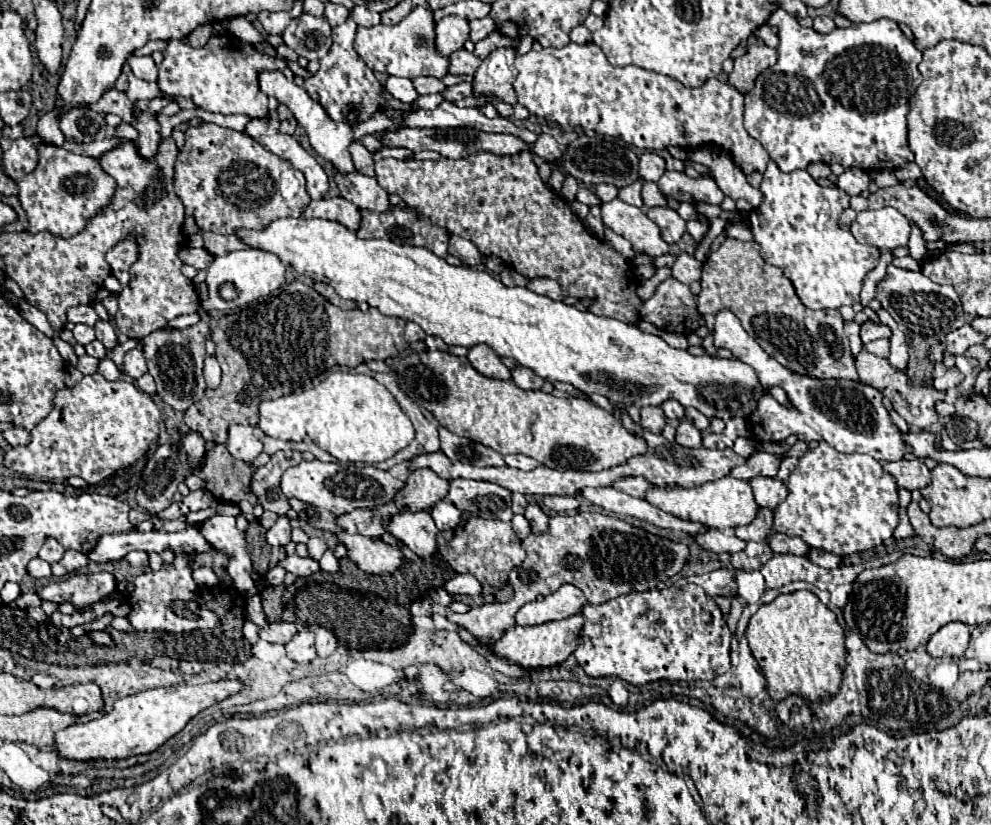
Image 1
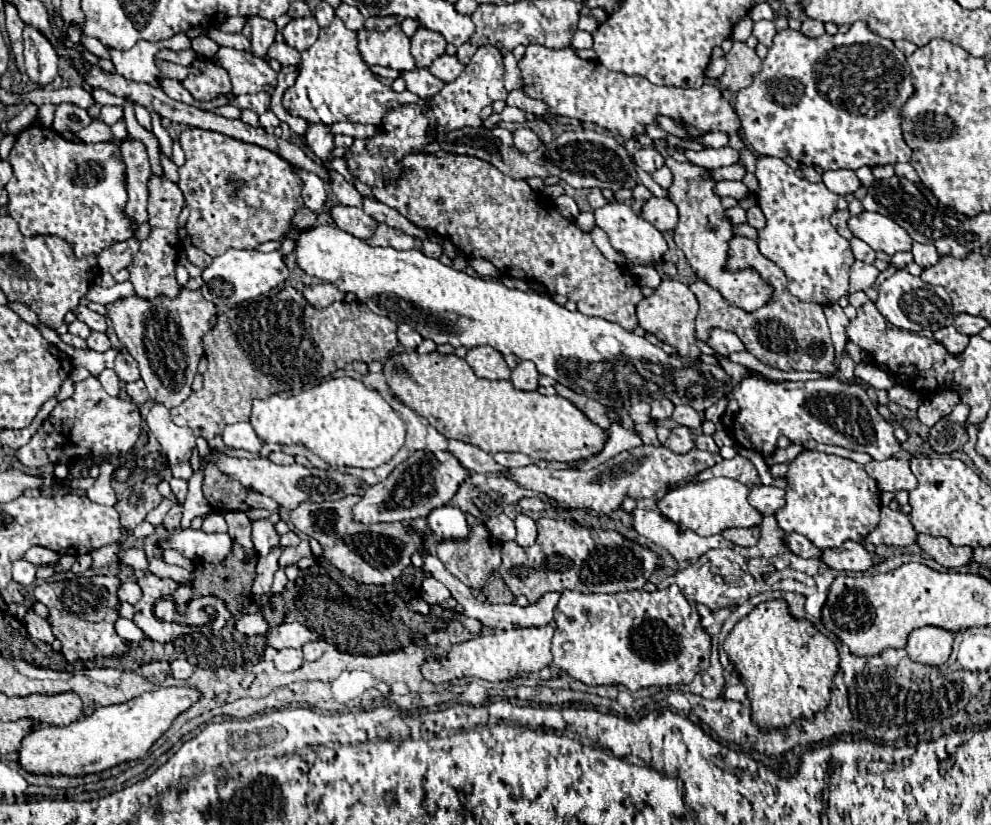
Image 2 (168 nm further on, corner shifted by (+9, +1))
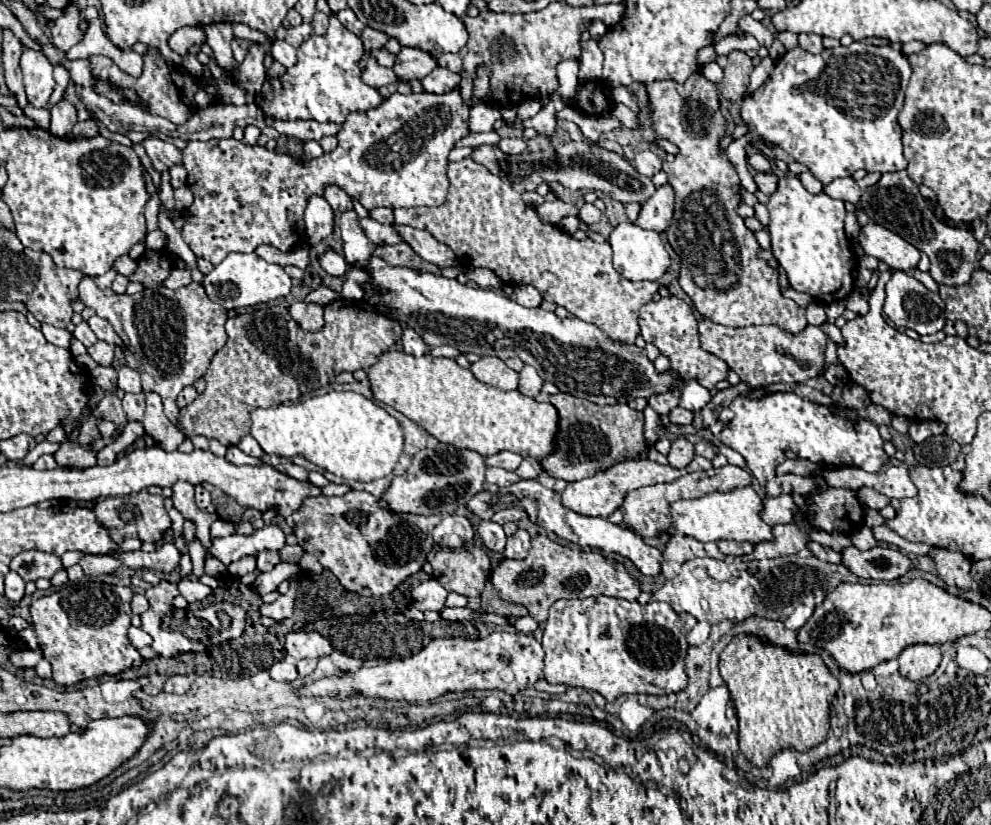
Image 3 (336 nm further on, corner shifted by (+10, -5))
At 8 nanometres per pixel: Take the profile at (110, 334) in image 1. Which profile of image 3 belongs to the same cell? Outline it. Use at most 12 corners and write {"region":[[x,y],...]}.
{"region":[[96,342],[88,354],[100,364],[110,366],[114,348],[106,342]]}

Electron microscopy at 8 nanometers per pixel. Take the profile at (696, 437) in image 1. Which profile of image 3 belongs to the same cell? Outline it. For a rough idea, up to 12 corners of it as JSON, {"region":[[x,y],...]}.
{"region":[[676,438],[668,452],[674,468],[686,468],[694,458],[694,444]]}

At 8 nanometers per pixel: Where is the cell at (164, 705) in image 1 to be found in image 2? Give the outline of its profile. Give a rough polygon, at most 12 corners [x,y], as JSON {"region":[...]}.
{"region":[[159,688],[69,726],[37,724],[19,764],[85,776],[139,760],[199,700]]}

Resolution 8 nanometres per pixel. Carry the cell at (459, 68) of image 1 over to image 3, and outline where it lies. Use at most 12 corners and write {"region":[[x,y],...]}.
{"region":[[436,66],[422,86],[444,94],[460,86],[460,74]]}

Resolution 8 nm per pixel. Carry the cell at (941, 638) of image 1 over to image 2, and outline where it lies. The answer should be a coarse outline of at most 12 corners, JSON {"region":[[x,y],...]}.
{"region":[[935,626],[909,634],[913,662],[939,668],[951,654],[953,632]]}

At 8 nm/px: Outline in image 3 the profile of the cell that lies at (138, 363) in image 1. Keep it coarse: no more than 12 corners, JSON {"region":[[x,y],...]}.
{"region":[[118,368],[118,388],[124,392],[142,392],[134,368]]}

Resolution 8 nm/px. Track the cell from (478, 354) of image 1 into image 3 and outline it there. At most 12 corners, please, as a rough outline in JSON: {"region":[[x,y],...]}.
{"region":[[482,356],[472,374],[494,388],[516,390],[518,372]]}

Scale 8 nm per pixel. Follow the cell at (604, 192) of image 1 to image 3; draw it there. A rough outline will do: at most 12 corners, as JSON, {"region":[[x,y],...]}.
{"region":[[594,204],[580,208],[580,218],[586,224],[594,224],[602,218]]}

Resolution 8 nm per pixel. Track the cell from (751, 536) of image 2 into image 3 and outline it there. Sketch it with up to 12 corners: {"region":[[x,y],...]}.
{"region":[[720,540],[726,556],[744,556],[754,550],[748,542]]}

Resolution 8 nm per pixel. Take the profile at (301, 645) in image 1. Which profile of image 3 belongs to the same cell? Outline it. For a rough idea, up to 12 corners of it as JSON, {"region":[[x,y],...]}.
{"region":[[276,662],[268,672],[274,680],[298,678],[296,666]]}

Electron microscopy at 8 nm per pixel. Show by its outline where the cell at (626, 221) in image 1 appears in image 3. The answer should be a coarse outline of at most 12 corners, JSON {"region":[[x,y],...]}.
{"region":[[620,222],[608,244],[628,280],[658,280],[670,266],[660,234]]}

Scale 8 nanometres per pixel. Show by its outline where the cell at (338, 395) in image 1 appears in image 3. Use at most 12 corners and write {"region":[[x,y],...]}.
{"region":[[356,392],[256,408],[266,454],[346,480],[388,476],[404,438]]}

